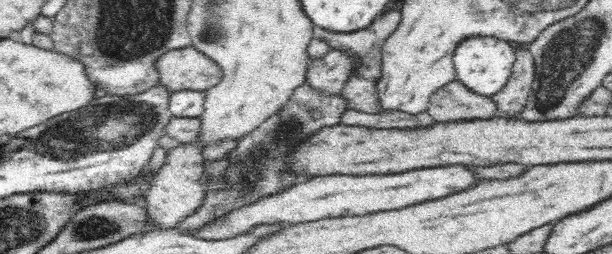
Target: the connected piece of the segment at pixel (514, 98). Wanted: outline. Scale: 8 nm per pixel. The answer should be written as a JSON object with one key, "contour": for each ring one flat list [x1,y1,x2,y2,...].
{"contour":[[518,50,508,84,491,96,498,105,500,115,516,118,527,104,535,78,536,62,532,54,528,50]]}

